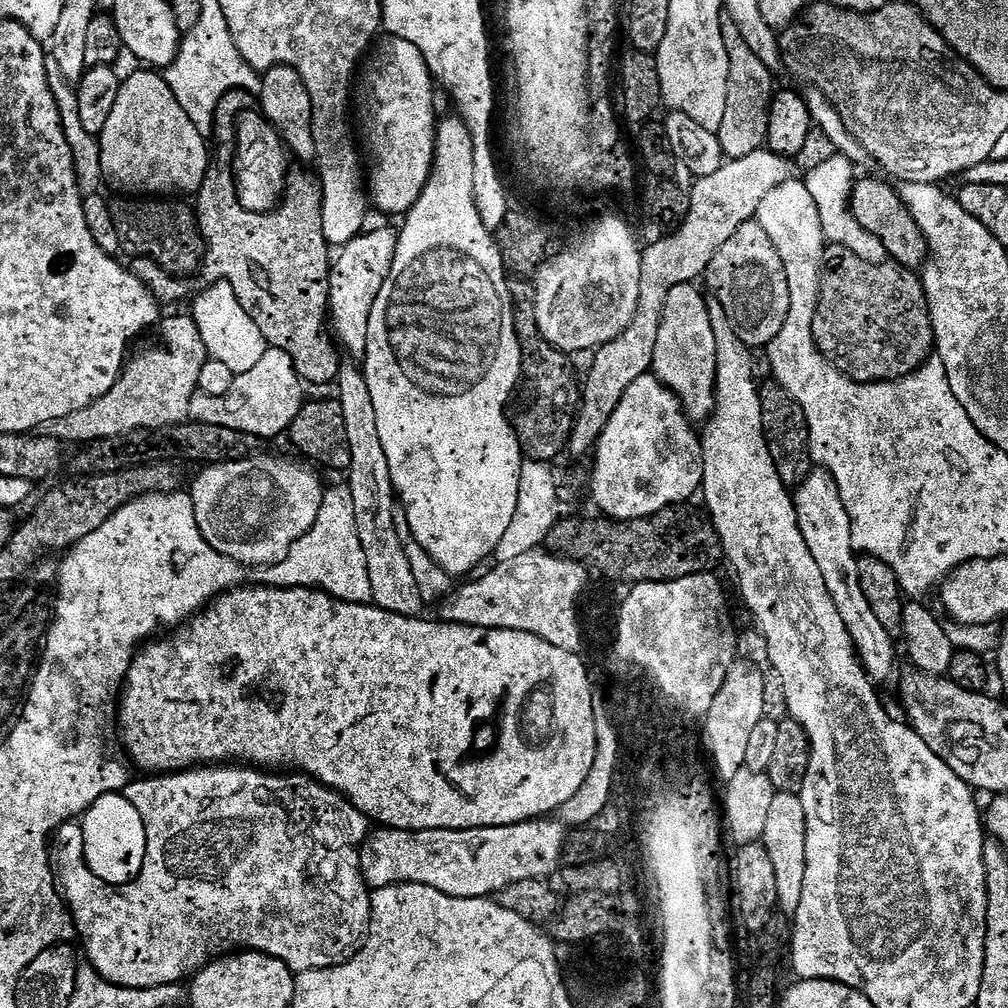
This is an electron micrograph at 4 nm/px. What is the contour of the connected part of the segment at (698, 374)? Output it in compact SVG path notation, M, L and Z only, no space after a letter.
M695 283L679 284L671 291L664 308L658 346L652 360L654 375L680 397L693 421L707 421L716 411L716 367L718 346L712 325L713 309L708 308Z

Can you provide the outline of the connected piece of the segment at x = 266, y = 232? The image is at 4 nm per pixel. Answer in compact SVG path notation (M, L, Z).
M231 92L226 94L222 98L220 104L218 104L216 123L214 131L214 139L220 145L214 148L214 167L211 169L210 175L204 182L204 187L200 189L198 195L195 197L196 204L194 203L194 211L196 218L199 221L204 221L204 230L207 233L208 240L211 240L212 256L216 256L216 260L227 261L225 265L226 281L232 284L234 290L237 292L238 298L241 300L242 306L245 307L246 313L250 314L254 322L258 324L258 329L262 330L262 334L268 340L269 345L278 350L285 351L286 354L293 359L296 372L299 373L301 381L307 382L309 385L312 384L332 384L335 385L340 379L340 366L342 363L342 357L336 353L336 348L332 345L333 337L327 336L324 333L324 320L329 319L330 316L330 305L328 302L328 295L330 294L330 278L332 277L332 265L333 261L328 260L328 251L330 251L330 245L326 234L324 233L324 216L316 216L316 208L300 208L300 203L293 199L288 204L288 209L285 210L284 216L272 216L276 214L261 214L259 212L252 211L251 208L245 208L244 203L238 198L236 193L236 178L234 175L234 161L236 158L236 122L238 117L245 113L253 111L254 104L252 104L253 97L247 92Z

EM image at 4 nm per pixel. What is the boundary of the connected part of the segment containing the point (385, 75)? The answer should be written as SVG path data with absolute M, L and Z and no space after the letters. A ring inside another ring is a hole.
M395 38L385 41L380 53L369 59L359 73L354 108L360 111L363 151L372 155L372 176L370 172L366 180L371 203L384 212L407 214L428 187L436 163L438 84L414 42Z

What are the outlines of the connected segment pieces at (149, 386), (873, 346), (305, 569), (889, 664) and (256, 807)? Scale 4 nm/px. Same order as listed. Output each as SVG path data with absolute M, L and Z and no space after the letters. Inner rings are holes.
M191 315L172 316L164 324L164 345L144 352L125 367L115 388L97 404L78 410L62 422L63 439L81 440L87 446L97 440L128 436L143 428L159 429L185 423L191 417L191 402L196 397L202 368L210 359L199 326Z
M851 254L842 256L832 269L829 267L823 273L820 282L815 323L817 346L823 346L848 372L864 380L898 376L908 369L915 370L929 346L928 312L925 311L928 296L924 292L923 279L903 264L871 264Z
M347 486L329 487L324 495L324 509L316 525L288 552L285 560L259 569L258 576L259 583L269 588L315 588L319 585L323 591L339 600L351 604L369 603L372 600L370 570L358 538L351 490Z
M814 470L795 489L794 499L802 538L806 538L814 560L822 569L822 578L826 578L826 590L830 590L830 598L834 598L834 606L838 606L838 614L842 614L846 630L850 630L850 638L854 642L860 663L864 665L869 680L877 686L883 686L892 675L897 675L896 648L892 645L895 644L894 637L888 633L886 626L882 626L882 622L878 622L878 617L862 590L862 564L856 561L858 553L852 544L852 519L836 480L827 470Z
M201 766L187 772L156 774L144 779L148 780L133 779L122 793L141 815L141 844L145 848L144 856L140 856L140 868L136 868L136 876L128 876L128 880L104 880L100 872L92 872L86 862L84 829L79 823L62 825L50 845L52 870L62 889L68 910L72 913L79 943L84 943L84 952L88 955L85 956L87 963L94 966L102 979L123 988L161 988L167 984L187 981L213 960L237 951L265 952L267 956L281 960L294 974L347 964L356 955L364 937L368 935L368 927L372 921L372 892L364 883L364 876L360 872L360 850L370 835L370 821L346 797L325 784L319 784L311 776L281 774L276 770L261 770L255 766ZM112 902L116 906L110 905ZM152 914L162 914L163 918L152 925Z

